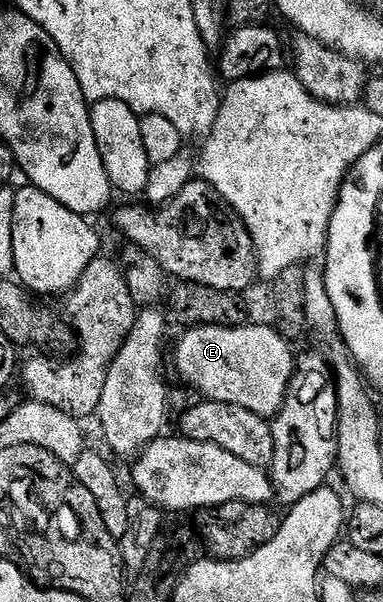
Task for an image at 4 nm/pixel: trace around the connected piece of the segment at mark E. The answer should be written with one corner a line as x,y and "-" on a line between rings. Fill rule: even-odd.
249,321
243,327
223,327
222,325
206,325
190,327
185,335
176,343
176,367
180,375
196,391
201,391
205,400
226,405
242,405
242,409
250,409
250,413
258,413
258,417
271,420
280,412
288,389
292,386
292,374
296,372
297,356
292,355
293,344
283,339
275,326
263,327
260,323

